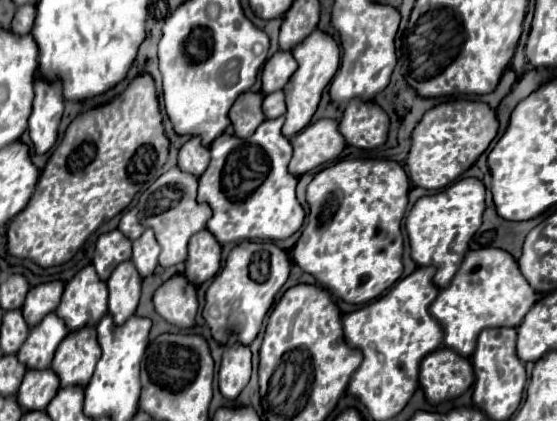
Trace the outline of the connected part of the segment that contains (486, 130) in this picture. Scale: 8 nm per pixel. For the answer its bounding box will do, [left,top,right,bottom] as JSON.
[405,100,497,190]

